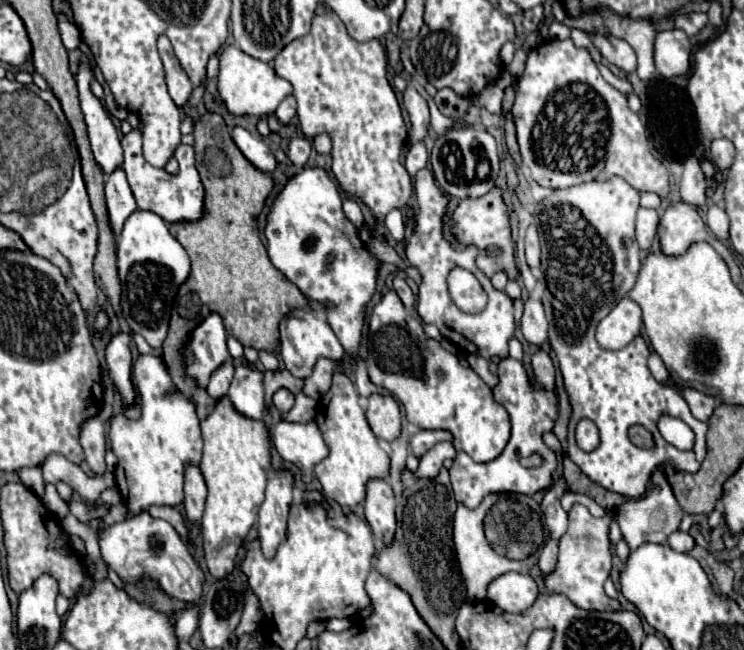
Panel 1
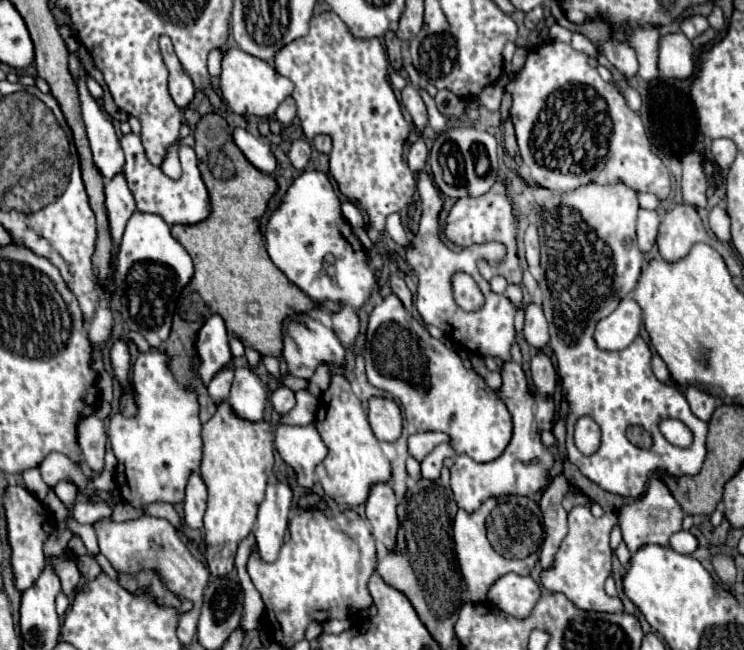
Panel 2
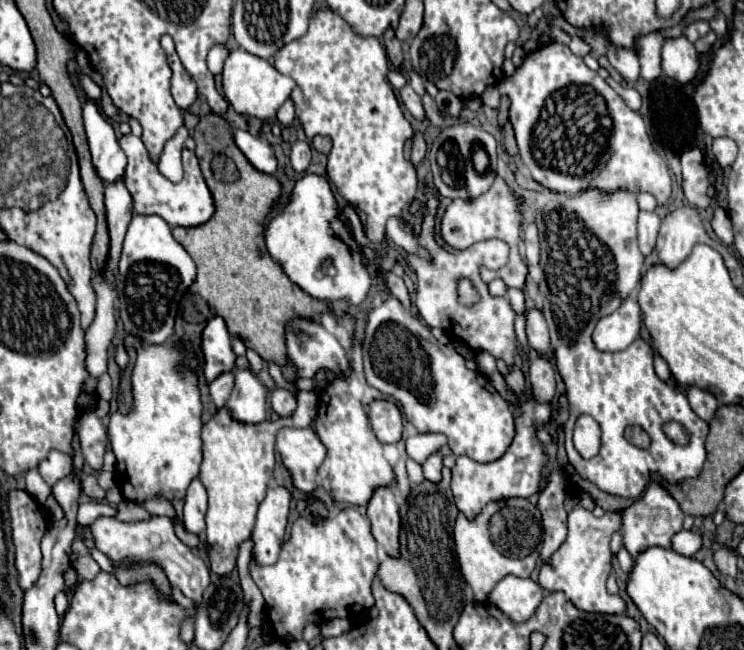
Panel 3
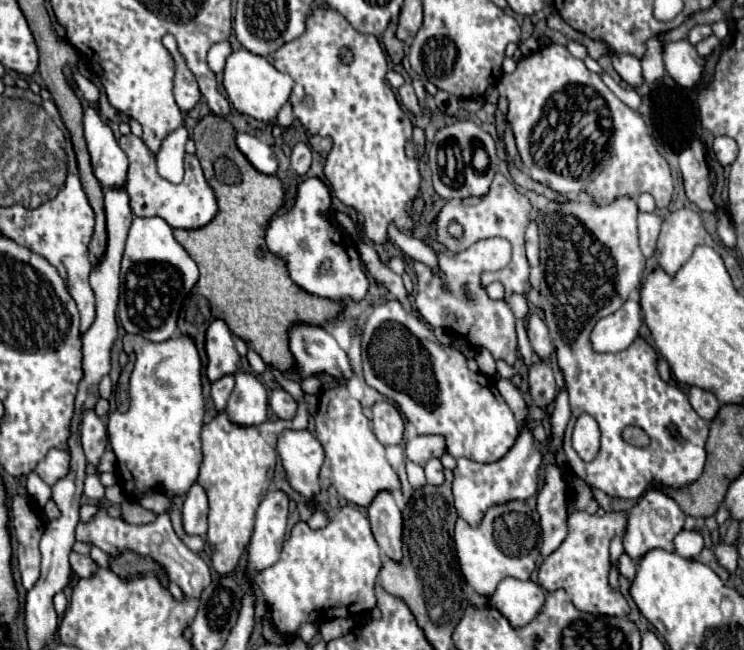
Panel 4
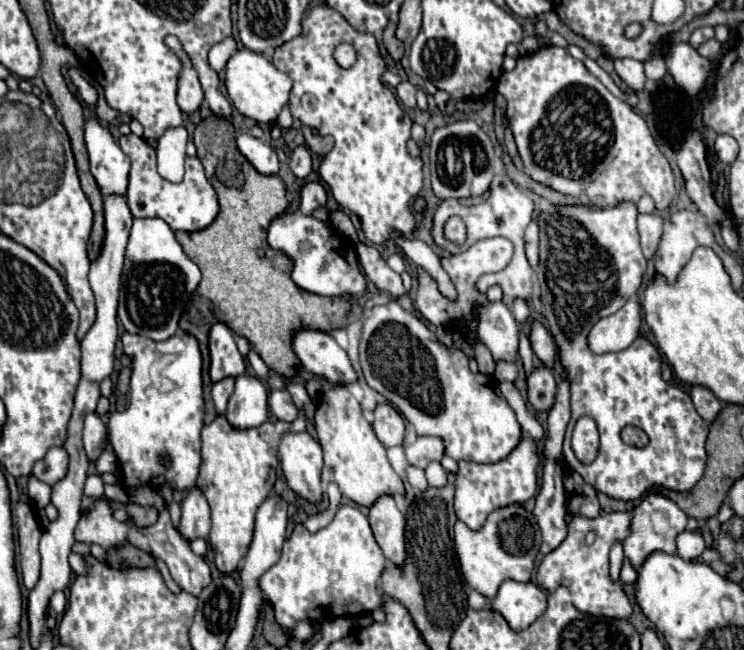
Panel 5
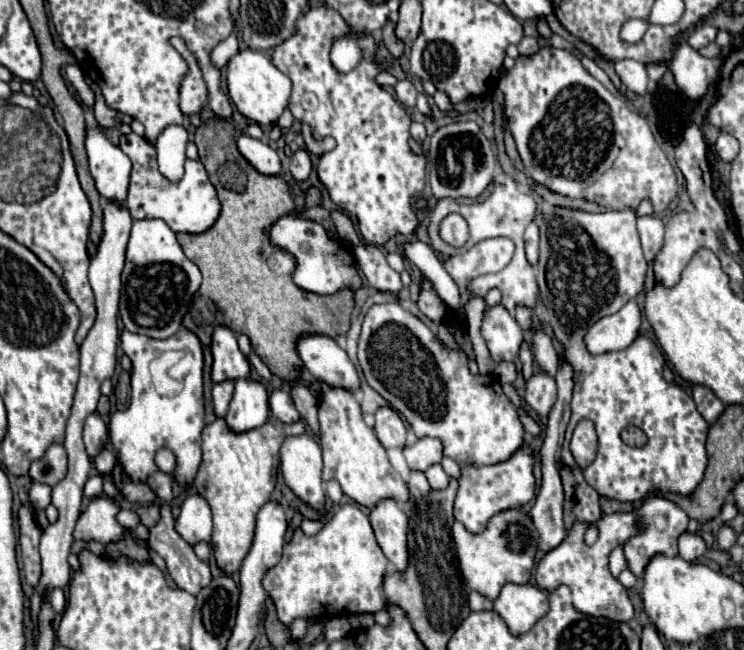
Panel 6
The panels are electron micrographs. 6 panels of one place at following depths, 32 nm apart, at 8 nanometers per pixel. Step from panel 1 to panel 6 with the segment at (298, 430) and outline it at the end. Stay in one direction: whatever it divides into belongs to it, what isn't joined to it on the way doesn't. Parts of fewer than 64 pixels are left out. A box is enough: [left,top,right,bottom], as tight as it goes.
[280,434,324,508]

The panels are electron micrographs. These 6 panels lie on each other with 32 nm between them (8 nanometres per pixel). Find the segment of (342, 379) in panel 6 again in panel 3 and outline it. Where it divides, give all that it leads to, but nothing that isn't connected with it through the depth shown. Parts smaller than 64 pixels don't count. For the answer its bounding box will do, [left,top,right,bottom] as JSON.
[286,320,348,378]

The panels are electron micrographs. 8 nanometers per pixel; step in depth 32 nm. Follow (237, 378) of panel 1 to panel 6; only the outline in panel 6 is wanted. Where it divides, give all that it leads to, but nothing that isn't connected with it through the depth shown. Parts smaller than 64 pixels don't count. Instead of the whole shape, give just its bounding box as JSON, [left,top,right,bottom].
[226,378,268,432]

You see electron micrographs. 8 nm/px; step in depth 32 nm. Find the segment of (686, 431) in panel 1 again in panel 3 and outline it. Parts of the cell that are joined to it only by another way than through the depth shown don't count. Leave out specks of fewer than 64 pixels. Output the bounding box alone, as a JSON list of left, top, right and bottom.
[662,422,690,446]

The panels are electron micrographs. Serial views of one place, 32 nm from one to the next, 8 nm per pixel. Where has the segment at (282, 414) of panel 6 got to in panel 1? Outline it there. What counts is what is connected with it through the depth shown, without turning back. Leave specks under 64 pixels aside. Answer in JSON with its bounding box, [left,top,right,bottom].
[272,388,294,414]

